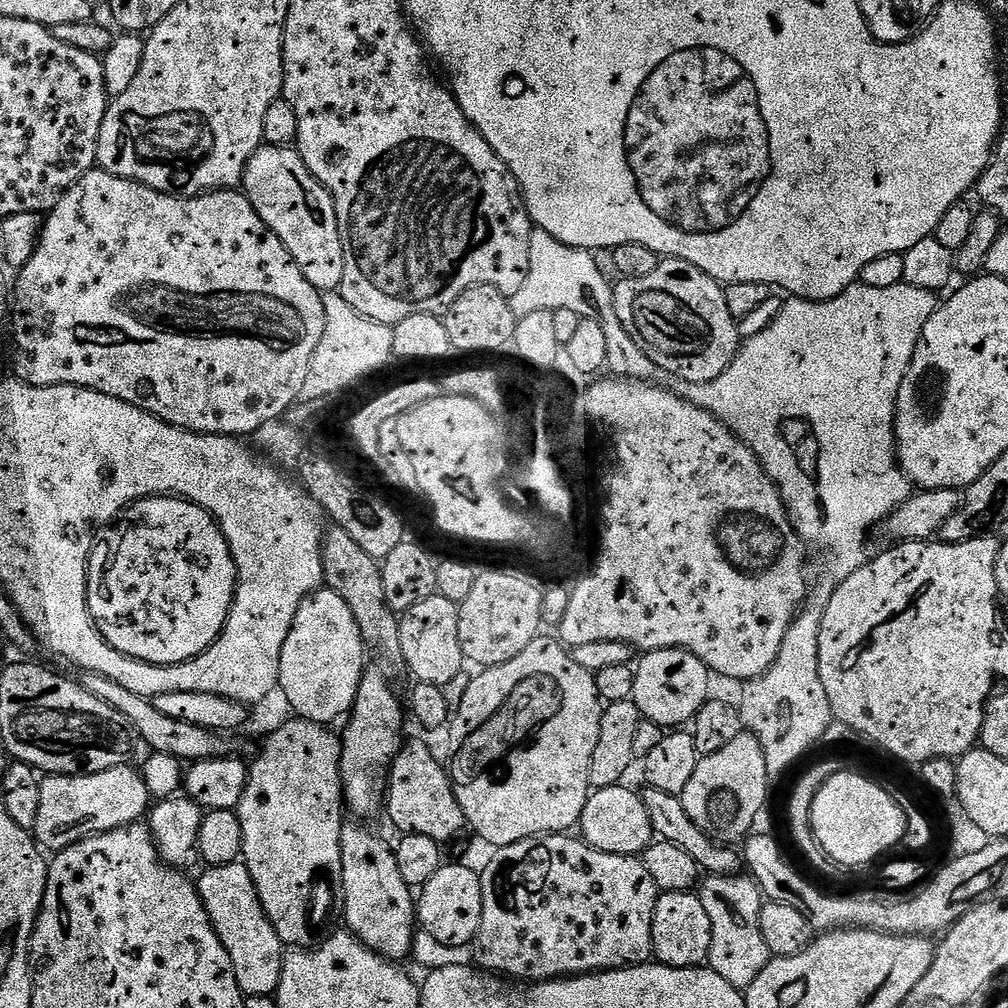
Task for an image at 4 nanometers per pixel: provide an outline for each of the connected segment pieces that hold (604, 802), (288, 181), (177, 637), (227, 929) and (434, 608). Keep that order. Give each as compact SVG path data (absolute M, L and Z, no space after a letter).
M600 788L588 797L588 804L584 807L584 812L580 816L578 825L583 839L591 844L593 848L600 848L603 852L617 852L623 856L640 856L654 842L652 836L652 816L654 820L653 809L646 803L645 797L639 796L636 792L631 792L628 788Z
M269 143L261 146L246 166L242 188L293 256L307 265L309 282L321 293L332 294L339 289L336 287L343 282L348 268L350 272L349 257L348 260L344 257L346 240L340 237L342 216L336 213L338 201L308 169L299 151L288 147L292 146Z
M171 494L136 501L123 513L119 524L120 528L111 529L112 537L104 553L93 551L92 563L88 565L88 605L96 625L110 646L127 656L151 664L184 664L193 660L224 633L236 601L238 575L229 533L209 509Z
M243 862L218 864L209 867L207 871L208 873L198 880L198 891L220 941L230 954L240 988L245 997L272 996L280 987L286 944L280 939L271 916L260 900L260 892L256 888L252 871Z
M439 594L431 596L403 613L399 621L400 655L419 683L445 686L464 670L466 657L460 637L460 604L457 601Z

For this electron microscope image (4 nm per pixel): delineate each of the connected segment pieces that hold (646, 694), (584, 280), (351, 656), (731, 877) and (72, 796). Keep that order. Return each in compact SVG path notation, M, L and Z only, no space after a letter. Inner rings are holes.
M657 648L645 651L643 655L640 664L635 665L636 681L632 691L643 719L653 720L661 726L684 726L687 720L688 723L695 721L710 698L708 687L713 680L703 657L687 648Z
M540 234L533 235L533 238L532 238L532 269L530 271L528 271L528 280L524 284L524 287L522 289L522 297L524 296L525 302L528 303L527 307L529 309L531 309L531 310L561 310L560 308L569 308L569 310L572 311L572 312L584 312L584 313L580 313L580 314L591 314L593 317L595 317L595 319L599 320L600 323L604 325L604 329L608 331L608 350L609 350L609 353L610 353L610 364L611 364L611 367L614 366L616 368L621 368L621 370L624 371L624 372L621 372L621 373L631 374L633 377L636 377L636 378L643 377L645 374L648 374L648 373L644 373L644 372L648 372L648 371L651 370L651 368L652 368L652 360L651 360L651 358L653 359L653 357L651 355L649 355L649 353L647 351L645 351L645 349L642 347L641 341L639 339L637 339L637 337L635 335L633 335L633 333L630 331L629 325L626 323L626 320L625 320L625 324L626 325L624 325L624 320L623 320L622 317L620 317L619 310L616 309L616 292L615 292L614 289L612 289L612 288L615 288L614 284L613 284L613 281L610 281L610 280L608 280L608 279L606 279L604 277L604 275L602 274L602 270L600 269L600 264L598 263L598 260L595 260L595 258L592 257L592 256L595 256L595 255L593 255L593 253L591 251L581 250L581 249L578 249L578 248L572 248L572 247L570 247L569 244L561 244L559 240L554 240L554 239L551 239L551 238L545 239L545 237L543 235L540 235Z
M317 590L305 600L304 605L292 623L290 634L286 638L286 646L280 659L279 687L284 688L284 696L292 703L297 717L313 720L316 724L331 725L331 720L339 716L347 717L356 703L356 695L360 689L360 681L365 679L364 652L366 645L362 630L352 607L338 593L331 590Z
M712 874L703 881L702 895L708 913L712 916L711 967L737 986L747 986L762 974L768 965L770 951L760 925L766 897L757 881L745 874ZM708 880L708 881L707 881Z
M121 766L84 776L45 775L40 785L35 839L45 849L59 850L77 844L87 836L112 832L115 828L124 828L127 824L137 823L150 808L149 781L139 771L137 772L132 766Z

